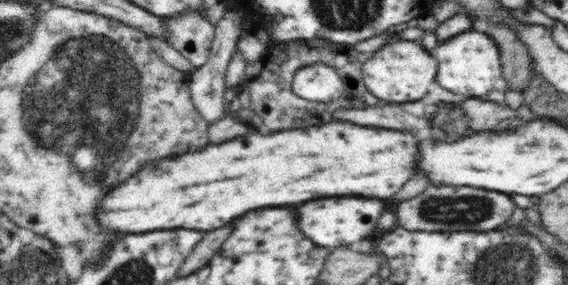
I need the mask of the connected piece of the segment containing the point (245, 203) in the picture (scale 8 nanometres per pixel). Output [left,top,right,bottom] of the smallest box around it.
[98,122,418,234]

